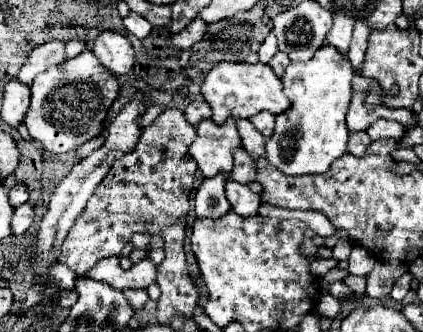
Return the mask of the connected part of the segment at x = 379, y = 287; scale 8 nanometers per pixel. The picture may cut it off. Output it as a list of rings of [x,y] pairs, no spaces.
[[[387,260],[377,262],[375,268],[367,274],[367,294],[373,298],[389,296],[393,284],[399,280],[399,276],[407,270],[407,266],[399,260]]]

